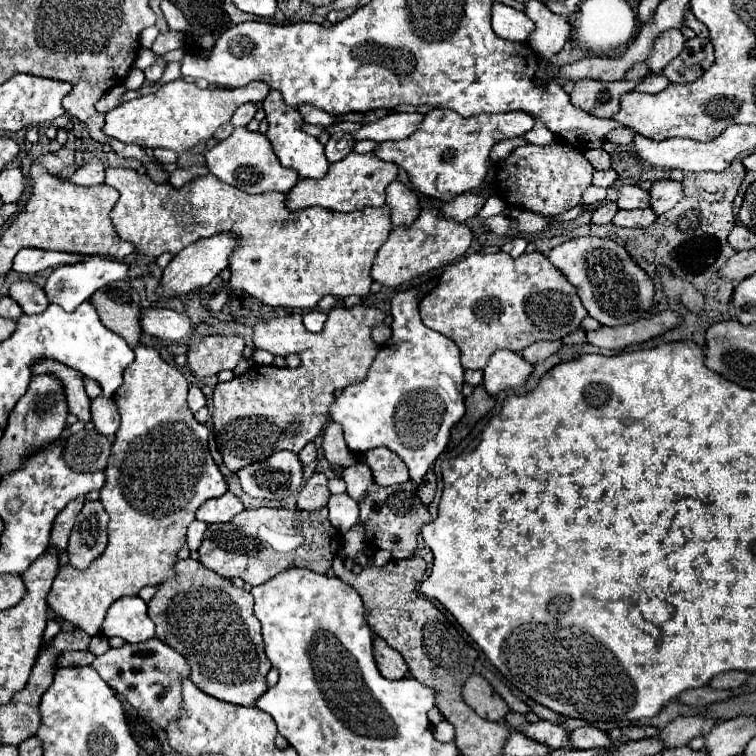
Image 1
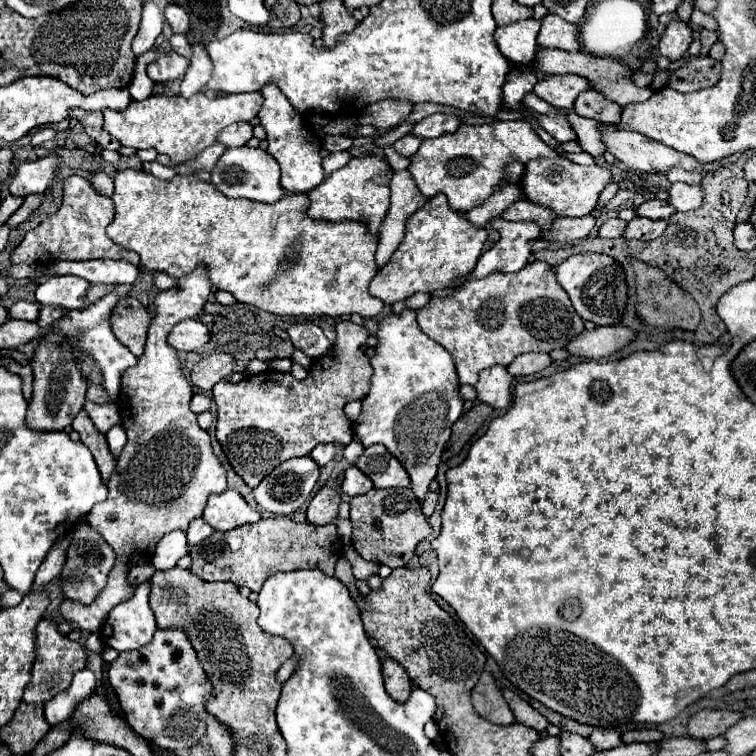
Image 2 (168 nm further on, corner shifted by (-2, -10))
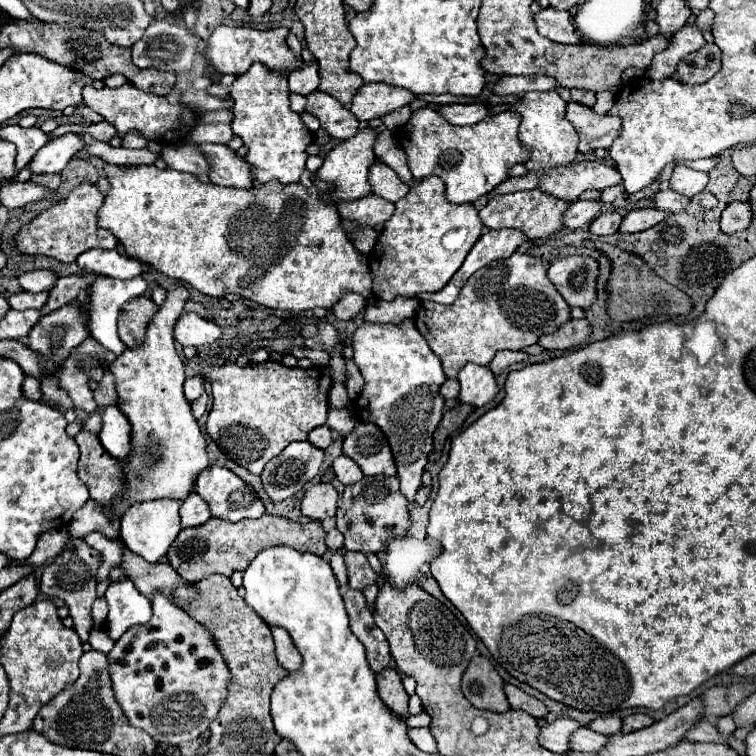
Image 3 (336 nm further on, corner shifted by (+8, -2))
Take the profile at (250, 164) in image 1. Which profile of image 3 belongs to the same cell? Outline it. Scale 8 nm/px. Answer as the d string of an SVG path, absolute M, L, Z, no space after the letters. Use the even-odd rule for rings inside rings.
M201 144L205 158L209 162L209 180L217 186L231 188L253 188L253 168L251 164L237 156L229 146L223 144Z

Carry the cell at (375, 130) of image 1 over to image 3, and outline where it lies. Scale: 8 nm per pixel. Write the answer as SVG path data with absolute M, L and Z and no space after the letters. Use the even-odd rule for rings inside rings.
M443 104L437 108L437 112L449 122L449 124L475 124L485 120L489 116L489 108L485 104Z

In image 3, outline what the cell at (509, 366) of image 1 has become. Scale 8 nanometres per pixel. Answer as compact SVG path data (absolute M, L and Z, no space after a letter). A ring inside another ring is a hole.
M467 364L459 376L461 384L459 400L471 406L483 406L491 402L497 396L497 382L493 372L487 366L477 366L477 364Z

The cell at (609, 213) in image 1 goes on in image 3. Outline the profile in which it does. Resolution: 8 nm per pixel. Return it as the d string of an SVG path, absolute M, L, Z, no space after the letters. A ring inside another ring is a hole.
M603 212L591 222L589 230L593 234L607 236L607 234L615 234L619 230L619 224L621 224L621 214L619 212Z

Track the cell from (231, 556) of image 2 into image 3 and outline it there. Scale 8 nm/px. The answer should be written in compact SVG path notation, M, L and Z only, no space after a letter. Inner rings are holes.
M263 514L257 520L239 520L239 522L211 518L201 528L181 530L177 540L169 548L167 558L181 578L185 578L187 582L199 582L211 574L231 576L235 570L245 572L253 556L273 546L289 546L289 548L295 548L297 552L311 552L311 554L323 556L327 552L325 530L317 520L301 524L273 514Z

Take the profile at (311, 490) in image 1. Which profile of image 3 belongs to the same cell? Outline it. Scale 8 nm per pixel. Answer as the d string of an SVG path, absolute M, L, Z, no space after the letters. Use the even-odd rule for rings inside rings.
M313 484L303 500L301 500L301 514L311 520L323 520L327 516L335 516L337 510L337 490L331 484Z

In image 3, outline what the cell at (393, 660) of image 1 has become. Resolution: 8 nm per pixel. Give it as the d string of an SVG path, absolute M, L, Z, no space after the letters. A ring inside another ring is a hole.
M383 668L377 674L377 692L381 696L381 700L399 716L407 718L407 702L409 696L403 688L401 676L397 674L397 670L393 668Z

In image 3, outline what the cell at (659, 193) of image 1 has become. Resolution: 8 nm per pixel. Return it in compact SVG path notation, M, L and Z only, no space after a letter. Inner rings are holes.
M675 166L673 170L673 176L669 180L669 188L681 196L695 196L699 194L705 184L707 184L709 176L705 172L697 172L697 170L691 170L687 166Z

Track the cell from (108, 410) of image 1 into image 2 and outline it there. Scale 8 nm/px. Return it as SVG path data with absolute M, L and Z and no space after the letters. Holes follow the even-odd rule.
M85 402L85 410L89 414L89 418L93 420L93 424L97 426L97 430L101 434L107 434L107 430L111 426L115 426L121 416L119 416L119 408L115 404L95 404L95 402Z

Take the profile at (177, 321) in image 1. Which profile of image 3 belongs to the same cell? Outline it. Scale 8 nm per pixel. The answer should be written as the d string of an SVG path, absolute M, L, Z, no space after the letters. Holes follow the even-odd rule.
M187 312L183 314L173 328L173 338L181 344L181 346L205 346L209 342L215 342L221 336L221 328L201 316L197 316L195 312Z

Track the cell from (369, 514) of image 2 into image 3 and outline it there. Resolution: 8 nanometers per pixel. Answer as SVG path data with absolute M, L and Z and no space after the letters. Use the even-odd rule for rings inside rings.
M365 476L363 480L347 486L335 514L337 530L345 536L345 548L357 550L363 554L377 554L377 552L383 552L391 540L403 538L411 526L407 504L409 502L401 494L397 478Z

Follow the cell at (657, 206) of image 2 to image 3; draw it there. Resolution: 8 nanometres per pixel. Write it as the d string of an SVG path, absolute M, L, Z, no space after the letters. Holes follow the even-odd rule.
M659 190L653 196L653 208L665 210L665 212L681 212L689 204L687 198L681 198L673 190Z

